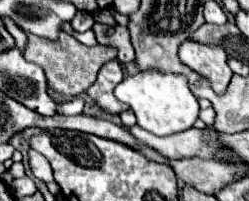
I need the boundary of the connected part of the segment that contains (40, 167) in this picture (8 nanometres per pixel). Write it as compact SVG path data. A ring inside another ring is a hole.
M29 150L29 168L31 168L33 176L39 178L39 180L43 180L45 184L47 184L47 182L53 182L53 170L51 170L47 158L43 158L43 156L41 156L39 152L35 152L35 150Z

